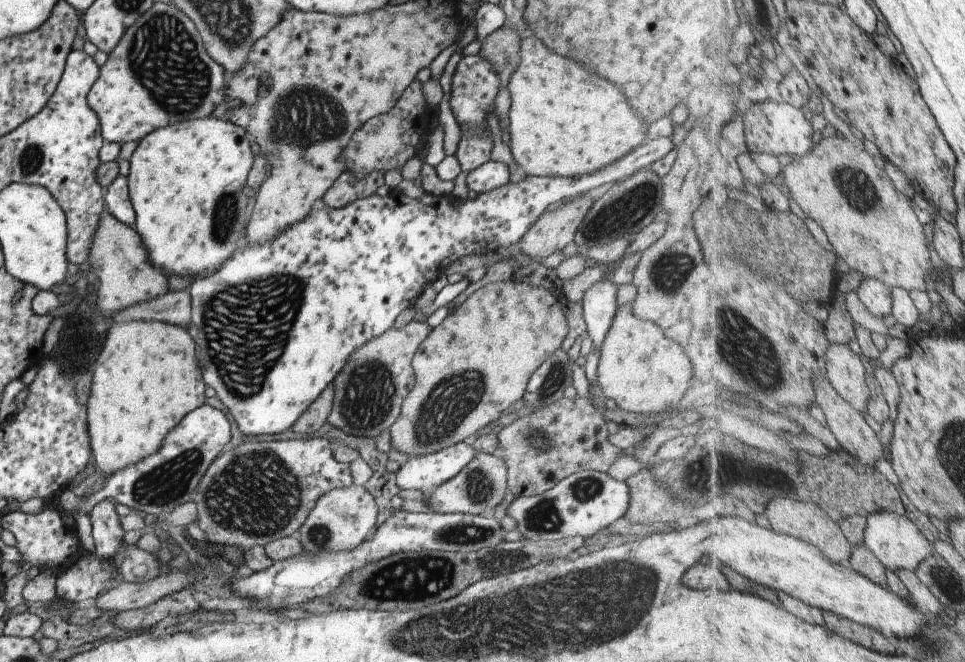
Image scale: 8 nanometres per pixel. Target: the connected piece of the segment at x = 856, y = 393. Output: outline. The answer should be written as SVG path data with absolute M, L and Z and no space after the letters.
M830 343L826 352L825 370L834 389L861 414L867 413L872 390L861 355L846 344Z

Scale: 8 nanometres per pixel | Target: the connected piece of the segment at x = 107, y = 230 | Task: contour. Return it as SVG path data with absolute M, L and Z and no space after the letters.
M105 206L98 216L85 261L90 263L89 271L93 271L99 281L95 296L97 310L102 314L113 314L169 292L165 274L150 261L147 249L135 229L121 224L106 211Z

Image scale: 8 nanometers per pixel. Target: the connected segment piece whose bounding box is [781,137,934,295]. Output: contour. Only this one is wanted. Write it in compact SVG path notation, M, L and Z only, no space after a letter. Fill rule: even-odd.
M833 137L823 139L815 150L804 155L793 156L781 169L785 186L791 198L797 203L806 218L815 220L823 232L827 234L836 255L847 266L860 272L865 277L873 277L890 284L892 287L915 287L931 294L931 280L934 269L931 268L931 252L929 241L931 236L925 235L924 218L914 207L912 200L901 194L887 172L874 156L870 156L863 148L853 144L853 138ZM909 276L919 280L910 283Z

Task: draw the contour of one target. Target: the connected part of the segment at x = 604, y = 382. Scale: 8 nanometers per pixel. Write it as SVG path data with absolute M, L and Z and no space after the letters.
M632 302L616 307L607 332L603 337L595 372L596 382L604 398L611 398L616 406L634 414L665 412L677 404L692 380L692 364L677 343L651 321L638 319L632 313Z

